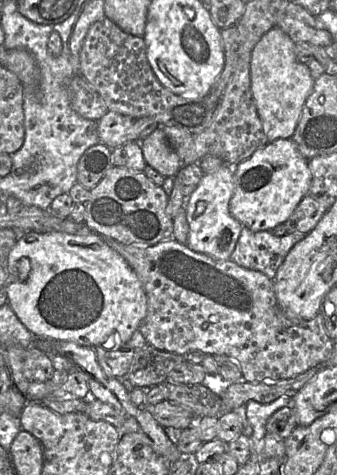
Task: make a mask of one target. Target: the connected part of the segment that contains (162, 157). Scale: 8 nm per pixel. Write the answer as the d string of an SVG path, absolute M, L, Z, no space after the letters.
M161 126L140 142L146 164L164 177L175 177L181 168L181 160Z

